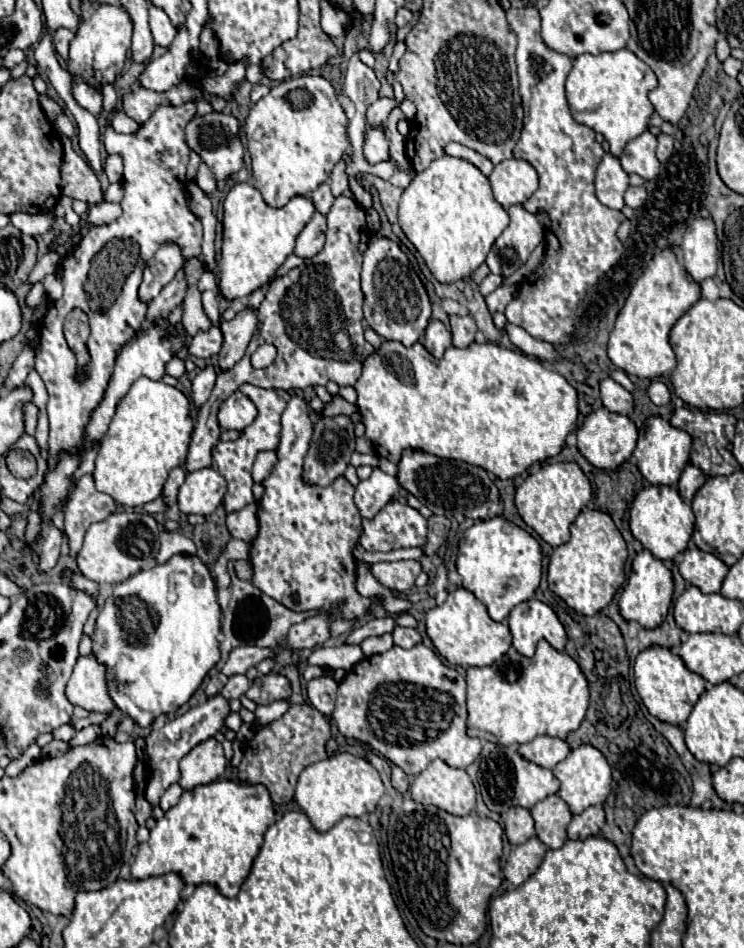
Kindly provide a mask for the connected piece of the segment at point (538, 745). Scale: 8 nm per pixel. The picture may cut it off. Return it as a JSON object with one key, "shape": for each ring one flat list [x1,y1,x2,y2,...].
{"shape":[[538,736,532,742,518,746,518,754,522,758,526,758,546,770,552,770,558,762,562,762,568,756,568,752,570,752,568,744,564,740,552,738,552,736]]}

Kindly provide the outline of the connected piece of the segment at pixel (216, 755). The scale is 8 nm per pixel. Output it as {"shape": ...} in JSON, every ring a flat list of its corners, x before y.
{"shape":[[214,738,204,740,180,760,180,786,192,790,202,784,210,784,222,776,229,762,224,756,222,744]]}

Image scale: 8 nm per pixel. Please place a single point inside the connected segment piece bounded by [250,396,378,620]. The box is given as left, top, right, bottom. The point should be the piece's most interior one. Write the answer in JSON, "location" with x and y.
{"location":[302,557]}

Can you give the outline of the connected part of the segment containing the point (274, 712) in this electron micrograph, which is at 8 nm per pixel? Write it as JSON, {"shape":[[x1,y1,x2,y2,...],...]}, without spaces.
{"shape":[[276,700,274,704,266,704,266,706,258,706,256,708,256,722,260,724,260,726,264,726,264,724,270,724,270,722,274,722,274,720,278,720,286,710,290,708,290,702,288,700]]}

